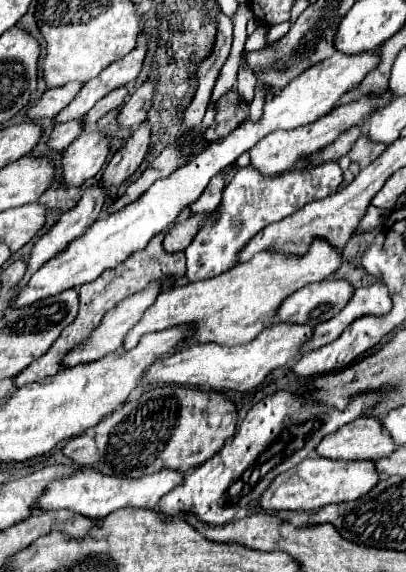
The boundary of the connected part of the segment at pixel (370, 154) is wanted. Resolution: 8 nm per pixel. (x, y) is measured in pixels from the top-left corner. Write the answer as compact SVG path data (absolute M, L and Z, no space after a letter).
M360 135L358 141L352 145L348 157L364 169L364 167L370 165L384 149L386 149L384 143L374 143L374 141L368 139L368 135Z

